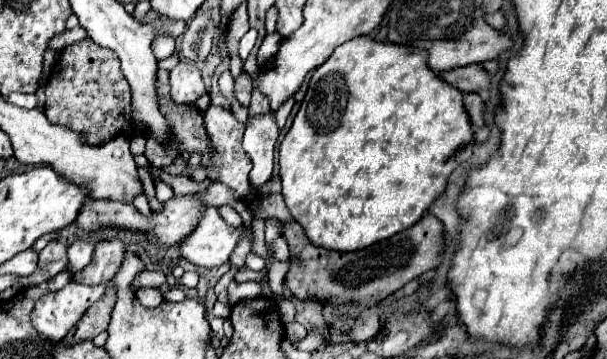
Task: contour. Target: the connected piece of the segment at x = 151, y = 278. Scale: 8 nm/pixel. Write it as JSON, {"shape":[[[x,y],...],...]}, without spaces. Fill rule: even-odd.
{"shape":[[[144,271],[135,278],[133,286],[135,290],[141,287],[159,287],[166,282],[166,277],[161,271]]]}

